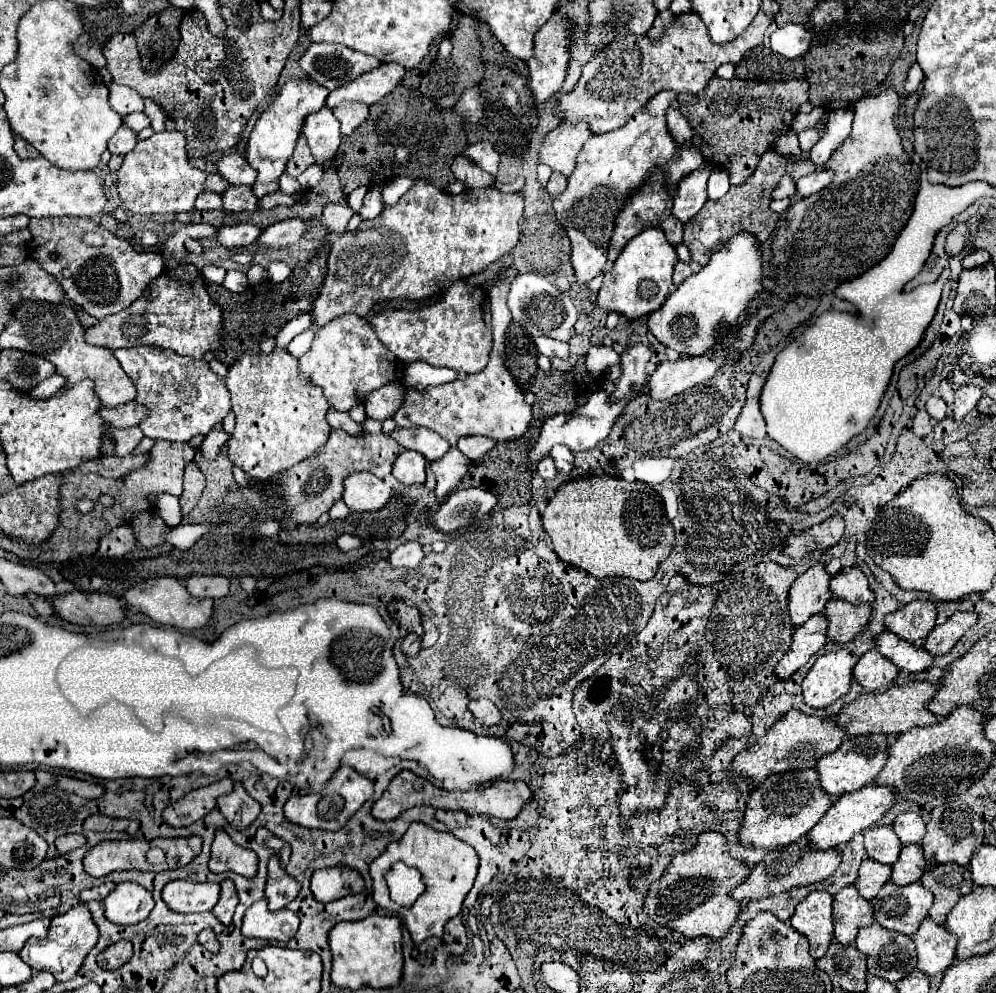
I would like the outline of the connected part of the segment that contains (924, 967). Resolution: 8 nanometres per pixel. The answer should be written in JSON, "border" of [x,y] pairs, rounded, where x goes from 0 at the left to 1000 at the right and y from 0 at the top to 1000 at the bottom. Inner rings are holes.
{"border":[[[933,923],[927,925],[919,944],[921,976],[933,984],[949,980],[959,966],[959,944],[949,934],[937,930]]]}

